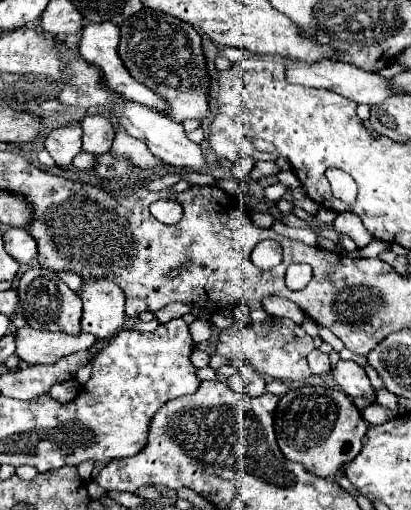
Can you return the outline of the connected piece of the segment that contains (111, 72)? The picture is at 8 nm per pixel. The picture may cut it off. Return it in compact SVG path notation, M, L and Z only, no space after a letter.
M101 22L101 24L87 24L81 28L81 36L79 36L79 54L85 56L87 62L93 62L93 66L99 66L101 70L101 80L105 82L105 86L109 86L109 90L125 96L131 102L139 102L157 110L165 110L167 104L163 98L159 98L157 94L153 94L147 86L139 84L135 78L131 78L131 74L127 72L127 68L123 66L119 54L117 54L117 40L119 38L119 28L113 22Z

